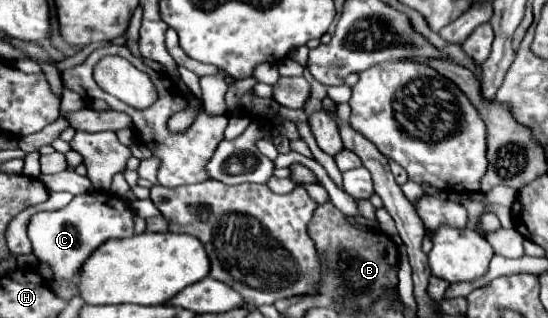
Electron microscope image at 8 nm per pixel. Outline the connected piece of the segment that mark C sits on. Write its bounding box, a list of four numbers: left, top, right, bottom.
[29,193,133,279]

